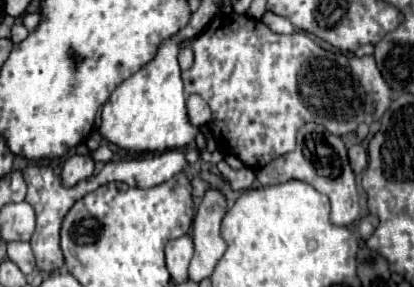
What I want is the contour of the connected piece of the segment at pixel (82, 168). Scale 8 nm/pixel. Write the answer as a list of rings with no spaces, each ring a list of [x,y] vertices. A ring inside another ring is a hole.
[[[71,156],[67,158],[67,162],[63,164],[63,170],[61,170],[61,178],[65,182],[65,186],[75,186],[77,182],[93,176],[95,172],[95,162],[91,156]]]

